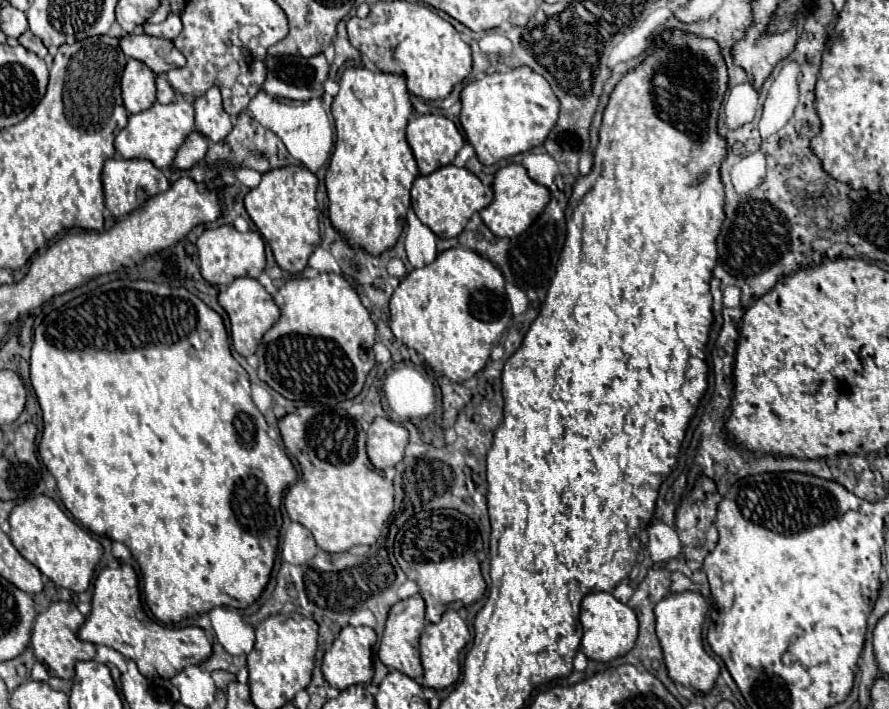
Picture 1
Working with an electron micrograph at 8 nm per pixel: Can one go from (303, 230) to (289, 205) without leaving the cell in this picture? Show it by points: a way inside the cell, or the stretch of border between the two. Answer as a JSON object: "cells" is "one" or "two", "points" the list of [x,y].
{"cells":"one","points":[[298,217]]}

